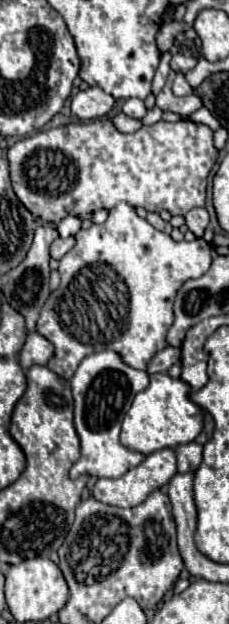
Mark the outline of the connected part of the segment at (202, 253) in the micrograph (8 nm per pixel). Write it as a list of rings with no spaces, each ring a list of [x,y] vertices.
[[[127,203],[113,207],[105,223],[81,229],[75,235],[75,247],[59,259],[61,285],[49,295],[37,321],[37,331],[55,347],[47,367],[59,377],[69,379],[83,357],[101,349],[111,349],[117,351],[127,365],[147,369],[153,355],[167,347],[165,335],[173,325],[173,301],[179,287],[189,279],[201,277],[209,269],[211,251],[213,249],[205,239],[175,243],[167,233],[157,231],[153,225],[141,219]]]

